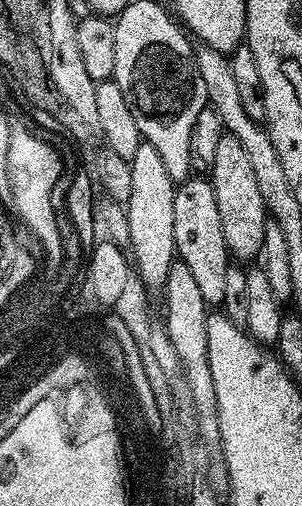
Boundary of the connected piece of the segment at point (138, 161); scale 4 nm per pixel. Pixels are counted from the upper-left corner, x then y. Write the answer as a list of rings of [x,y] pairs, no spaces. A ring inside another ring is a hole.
[[[139,144],[137,155],[133,155],[129,160],[133,175],[130,182],[133,191],[125,206],[131,240],[129,253],[133,258],[134,272],[139,272],[140,279],[149,288],[159,291],[169,275],[169,267],[177,259],[173,239],[173,199],[177,182],[169,179],[169,171],[165,171],[165,163],[161,163],[161,155],[157,155],[157,150],[152,145]]]

